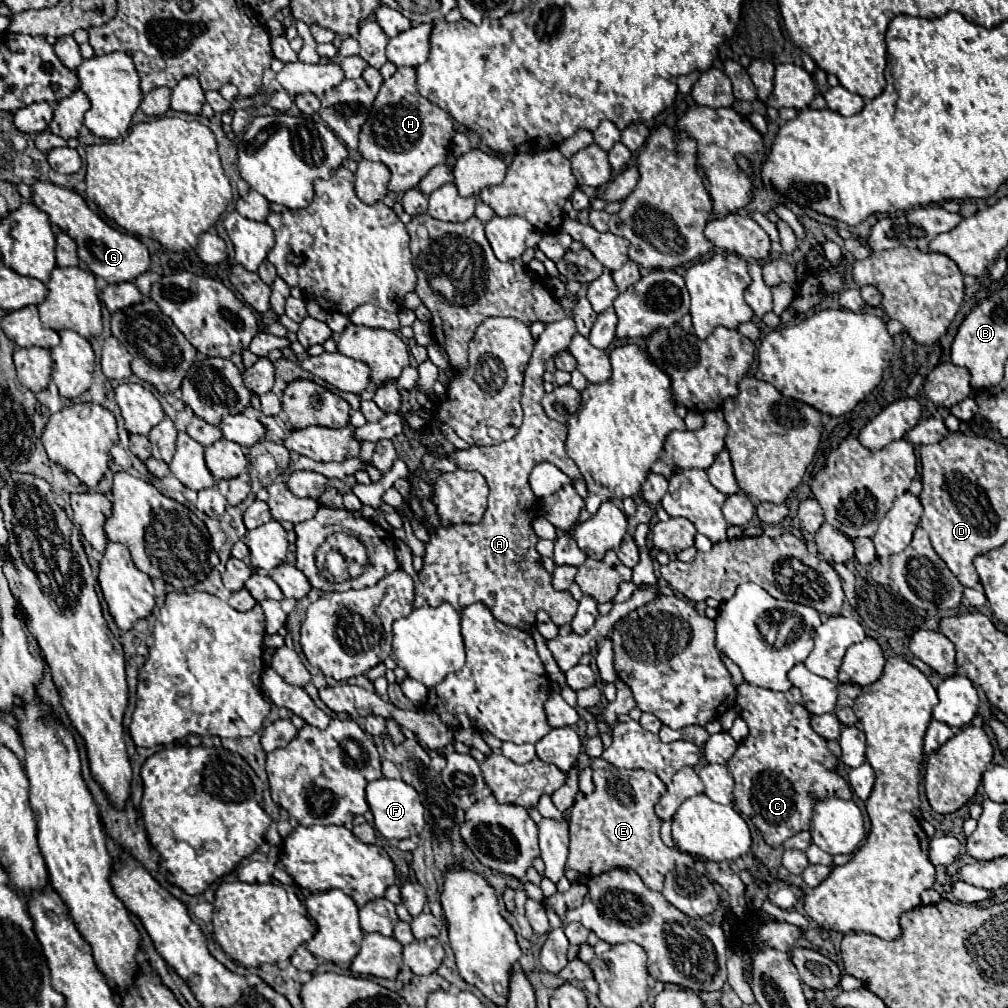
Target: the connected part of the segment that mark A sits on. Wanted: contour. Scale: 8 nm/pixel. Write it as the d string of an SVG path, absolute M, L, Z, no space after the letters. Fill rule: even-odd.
M565 316L559 322L547 324L543 334L537 338L531 360L525 368L521 398L525 418L513 440L495 446L469 446L465 450L453 450L451 454L443 454L439 446L431 446L429 454L435 458L449 458L461 470L475 470L485 476L489 484L489 506L477 524L443 524L435 512L433 496L419 500L411 492L409 506L413 518L429 532L429 542L425 542L423 570L419 572L415 592L423 596L429 606L449 602L457 612L461 612L469 604L481 602L489 608L495 620L509 626L533 624L539 610L545 610L557 626L567 624L575 616L577 600L571 596L571 592L557 592L551 586L551 574L543 568L541 554L535 550L539 536L535 534L531 522L535 516L541 516L541 500L529 486L529 474L539 462L555 464L569 478L581 480L579 468L575 468L575 462L567 456L565 450L567 428L551 420L541 406L541 398L545 394L545 360L567 350L567 344L575 332L575 322L571 316ZM429 526L435 530L431 532Z

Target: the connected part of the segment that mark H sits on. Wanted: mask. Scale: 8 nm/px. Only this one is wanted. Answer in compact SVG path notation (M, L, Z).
M397 68L397 72L381 84L371 114L361 126L359 154L365 160L383 162L391 170L391 192L407 192L415 188L433 166L445 162L453 136L455 126L451 116L417 92L415 68Z

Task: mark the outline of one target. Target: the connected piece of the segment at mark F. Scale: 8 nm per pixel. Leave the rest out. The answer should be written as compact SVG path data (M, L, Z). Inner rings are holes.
M379 778L367 784L365 790L369 810L373 812L375 828L387 838L387 840L403 840L413 834L421 834L425 820L423 820L423 804L419 800L419 794L415 788L403 780L391 780L391 778Z

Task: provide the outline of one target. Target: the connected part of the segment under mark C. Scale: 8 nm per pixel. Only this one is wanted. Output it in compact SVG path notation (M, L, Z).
M743 682L737 688L737 704L741 704L743 708L741 718L749 726L749 736L739 742L735 754L725 764L735 778L735 806L739 812L751 818L751 822L757 826L769 846L781 846L787 838L811 828L811 812L815 800L827 796L839 796L843 800L849 800L851 790L837 772L837 758L827 750L827 740L811 728L811 714L803 706L799 688L793 686L787 692L773 692Z

